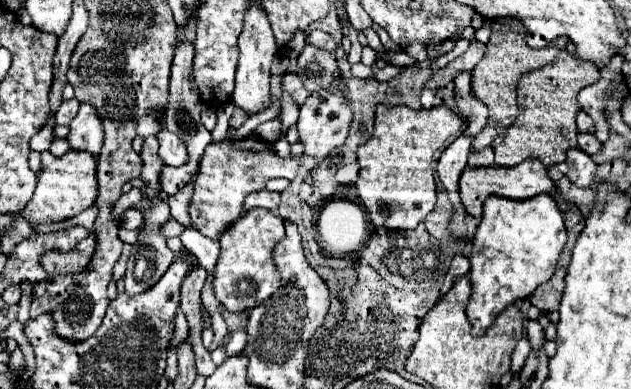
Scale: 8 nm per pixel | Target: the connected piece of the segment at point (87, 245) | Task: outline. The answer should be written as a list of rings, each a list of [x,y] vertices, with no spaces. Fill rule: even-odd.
[[[94,234],[78,242],[78,248],[74,248],[74,252],[48,252],[42,258],[42,268],[46,268],[46,272],[50,272],[52,276],[80,272],[82,268],[88,266],[92,252],[94,252]]]

